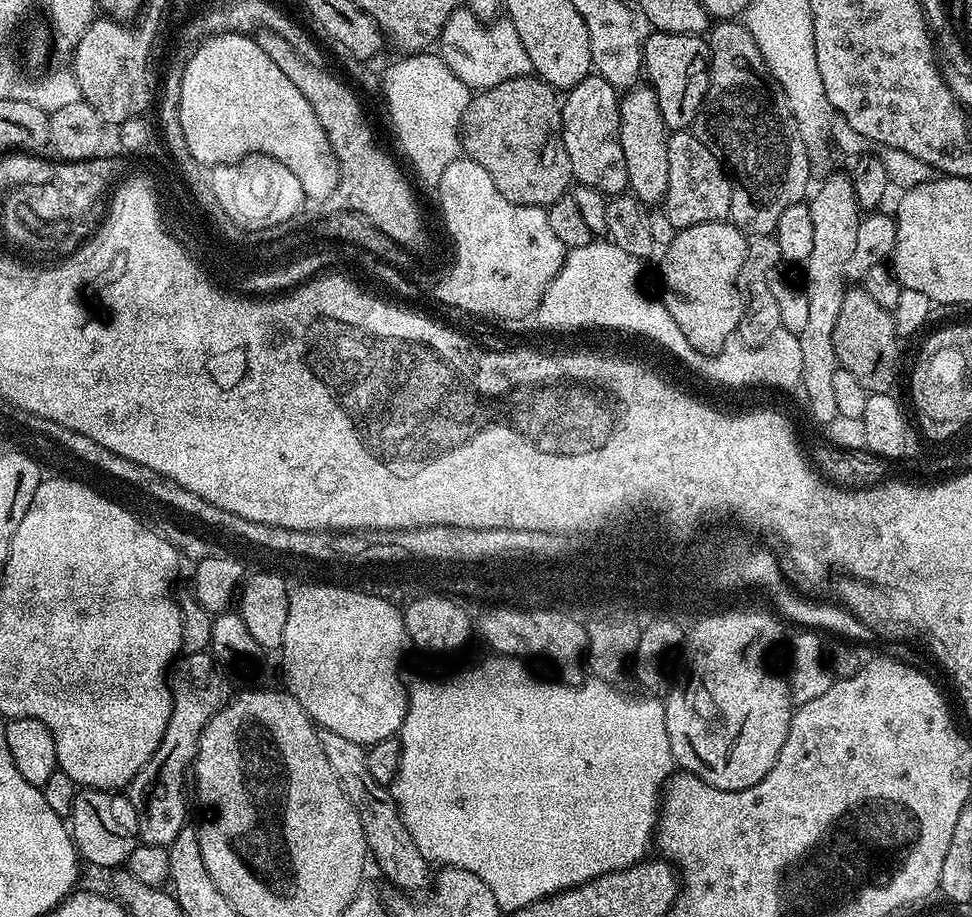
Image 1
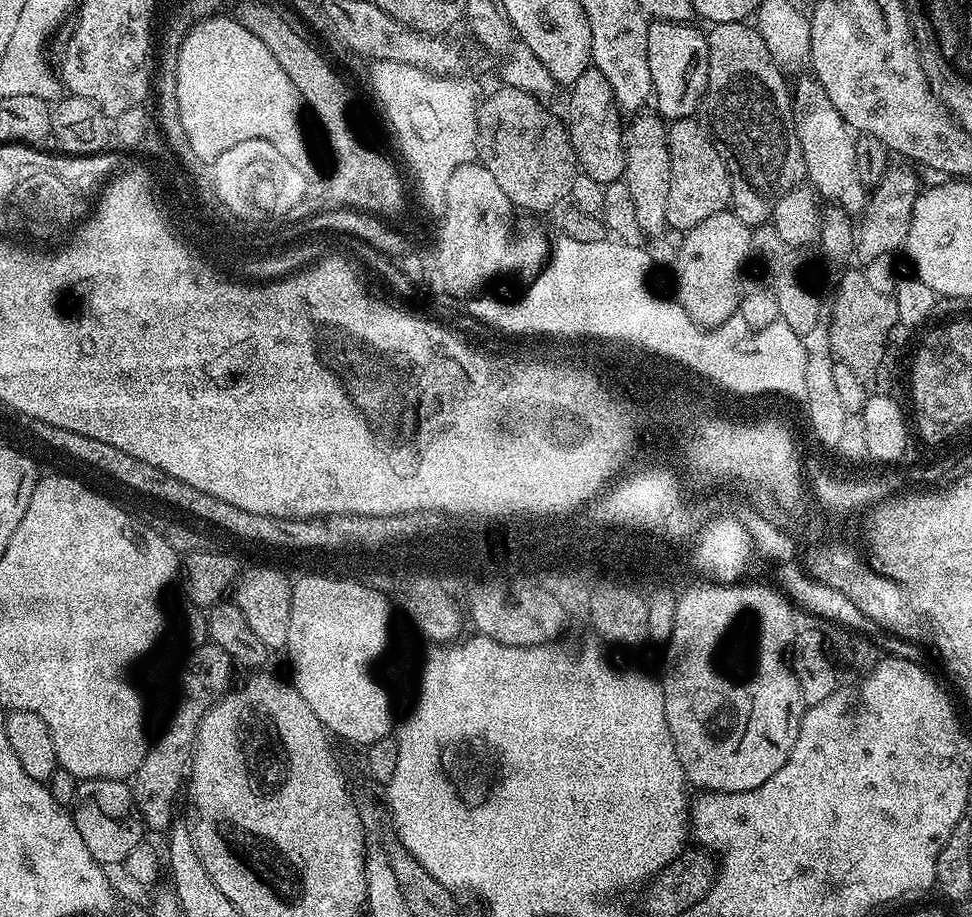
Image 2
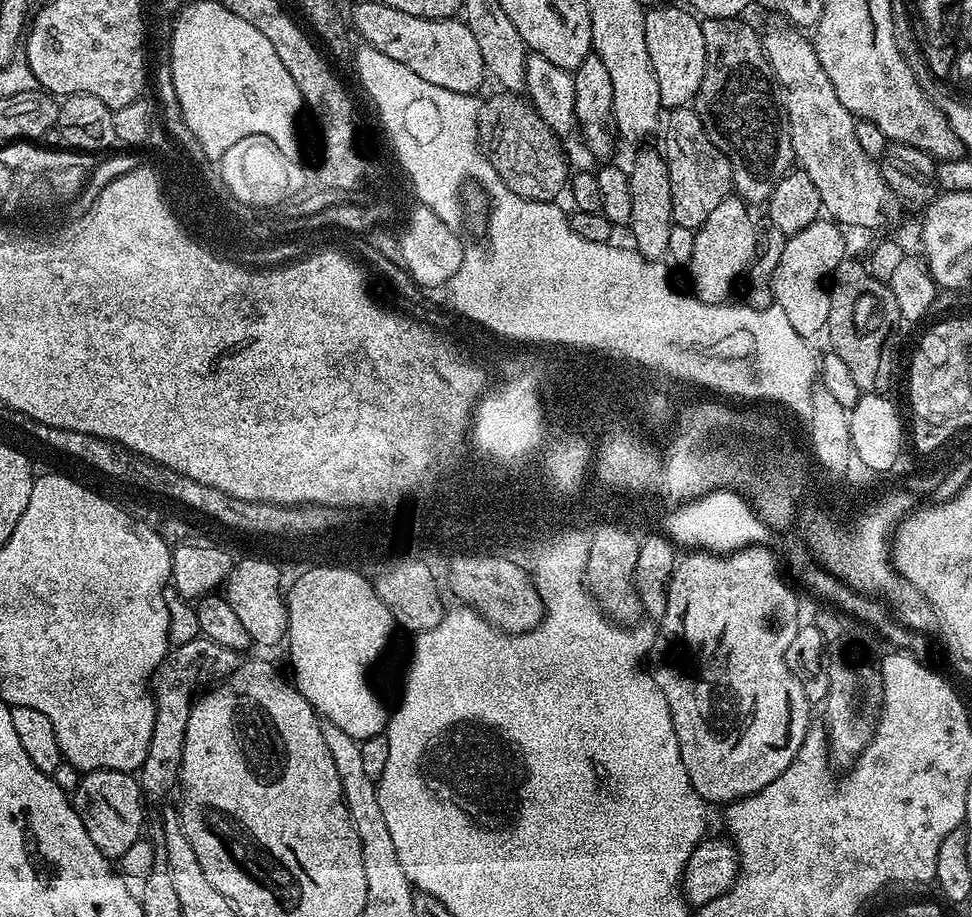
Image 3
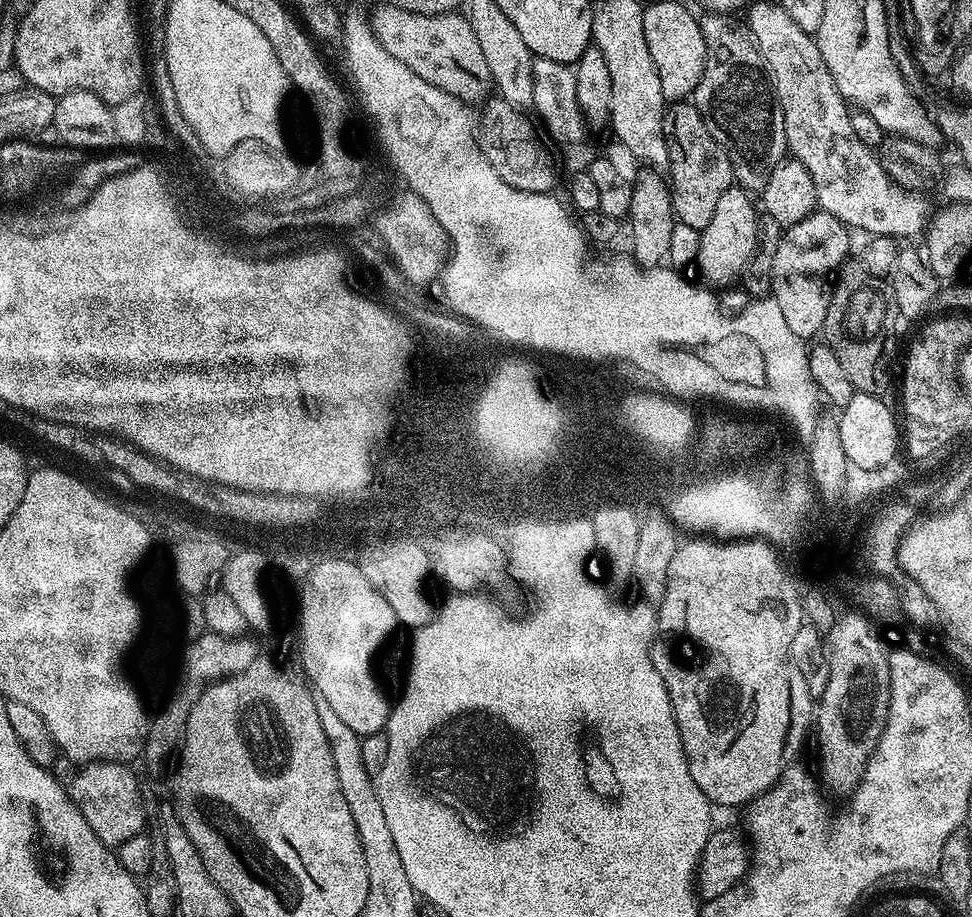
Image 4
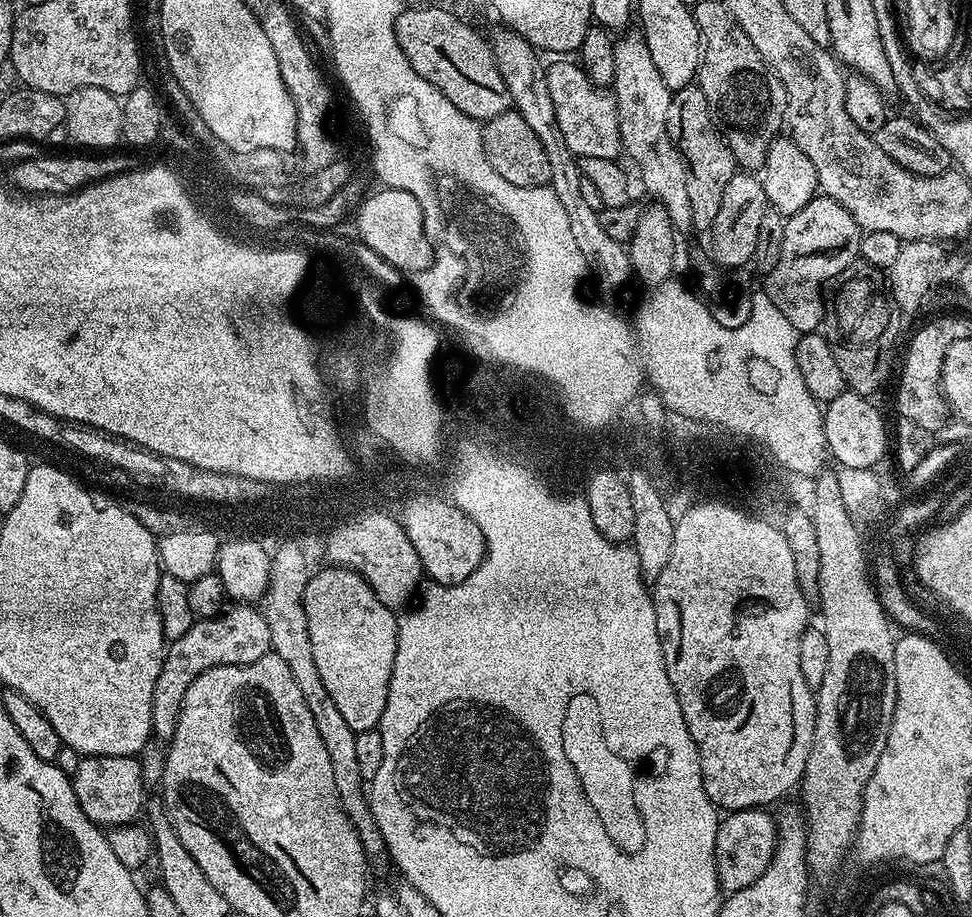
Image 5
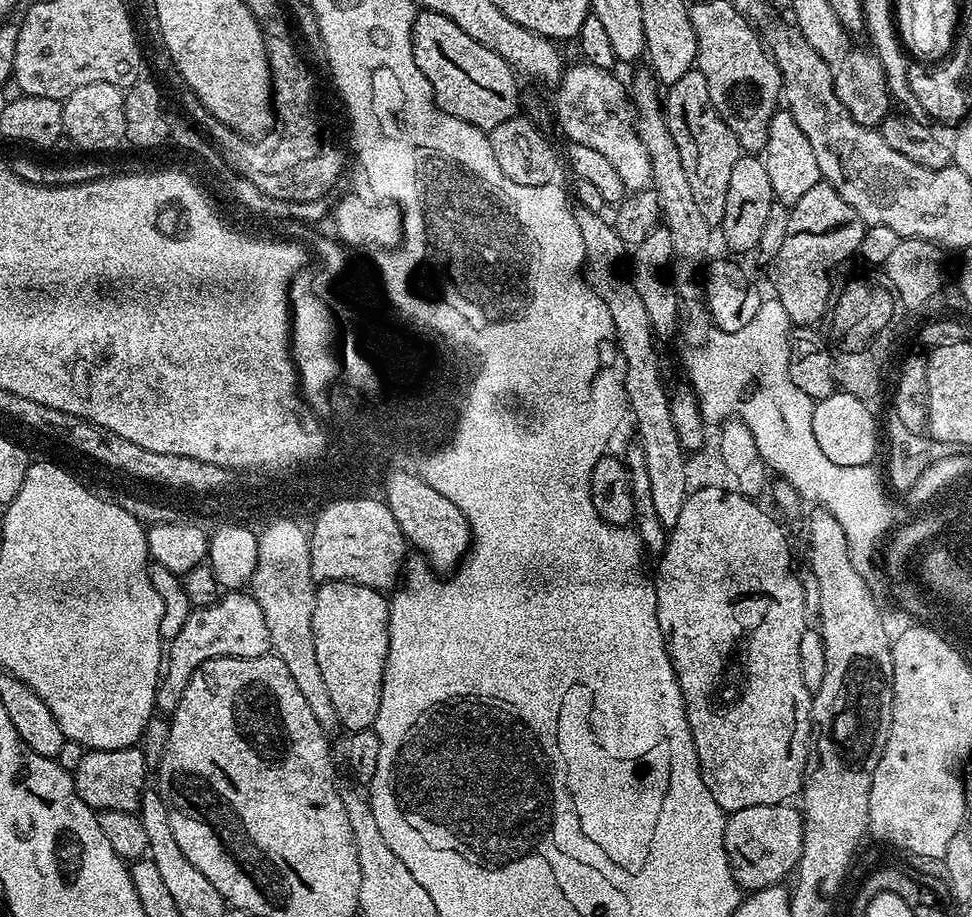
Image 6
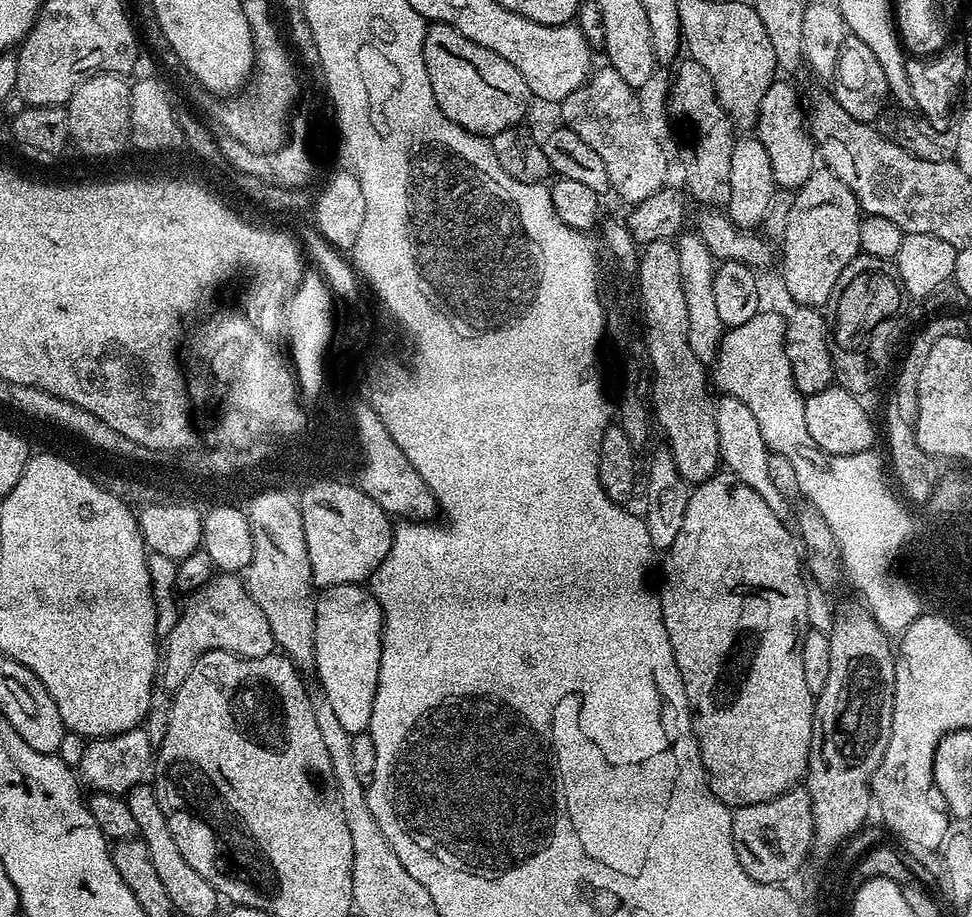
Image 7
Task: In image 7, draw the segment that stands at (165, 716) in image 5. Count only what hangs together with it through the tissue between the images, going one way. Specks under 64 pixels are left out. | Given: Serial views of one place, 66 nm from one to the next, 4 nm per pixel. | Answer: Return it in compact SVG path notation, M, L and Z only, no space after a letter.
M216 574L204 588L191 593L180 609L174 630L162 640L162 684L168 694L175 694L178 686L186 682L186 674L210 650L233 652L236 656L262 658L273 655L276 639L266 622L266 614L250 598L243 579L236 574Z

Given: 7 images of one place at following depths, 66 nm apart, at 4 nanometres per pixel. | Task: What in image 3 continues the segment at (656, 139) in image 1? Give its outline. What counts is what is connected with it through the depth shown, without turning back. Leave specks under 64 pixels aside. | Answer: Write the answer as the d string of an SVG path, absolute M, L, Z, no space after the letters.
M640 152L630 167L630 202L634 202L634 210L630 210L630 222L627 227L632 231L631 243L635 251L644 255L645 260L663 261L668 247L672 244L672 199L670 198L670 178L663 155L656 152Z

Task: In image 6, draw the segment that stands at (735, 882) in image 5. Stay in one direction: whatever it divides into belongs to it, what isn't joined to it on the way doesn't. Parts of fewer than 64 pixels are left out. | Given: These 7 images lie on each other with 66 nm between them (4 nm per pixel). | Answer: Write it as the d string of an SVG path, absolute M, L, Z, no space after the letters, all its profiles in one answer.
M788 802L750 806L725 819L724 848L741 889L754 893L763 888L774 888L795 873L802 850L804 818L801 809L792 806Z

